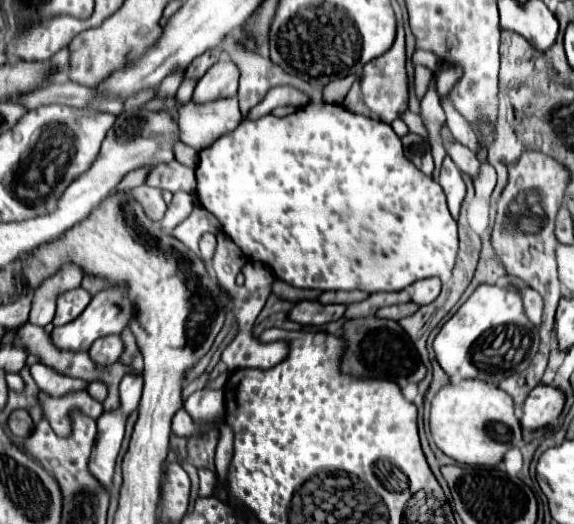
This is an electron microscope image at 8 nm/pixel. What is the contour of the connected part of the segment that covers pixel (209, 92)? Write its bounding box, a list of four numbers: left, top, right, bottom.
[191,59,239,103]

